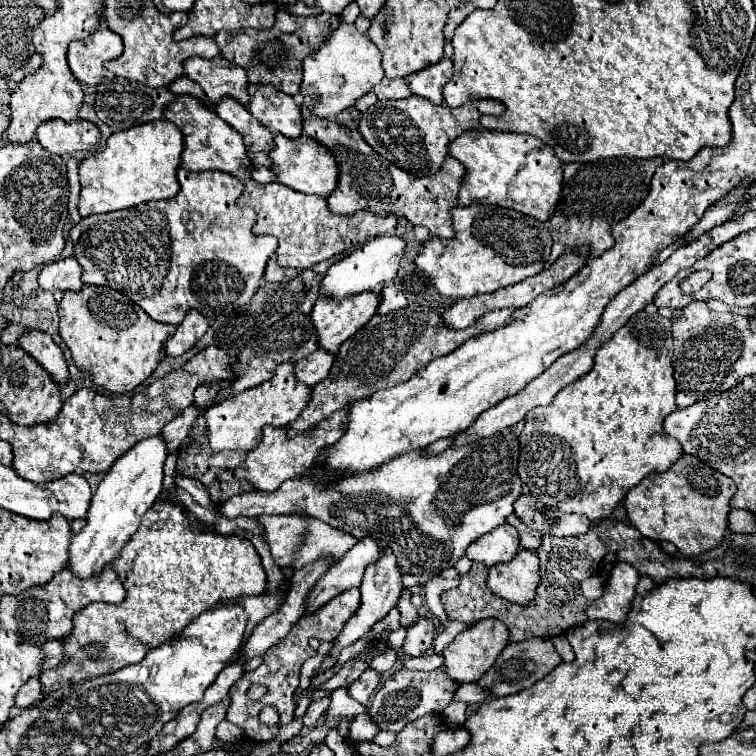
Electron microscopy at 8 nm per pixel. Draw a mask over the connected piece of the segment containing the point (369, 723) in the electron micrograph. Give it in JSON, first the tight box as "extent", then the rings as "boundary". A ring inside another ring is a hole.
{"extent":[351,713,381,741],"boundary":[[[361,713],[353,723],[351,723],[351,737],[355,741],[373,741],[373,737],[381,731],[381,727],[371,719],[369,713]]]}

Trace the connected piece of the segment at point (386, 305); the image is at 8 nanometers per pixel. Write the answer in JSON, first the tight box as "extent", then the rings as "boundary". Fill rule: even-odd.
{"extent":[377,285,407,315],"boundary":[[[385,285],[383,291],[381,291],[381,295],[383,295],[383,301],[381,301],[379,309],[377,309],[379,315],[387,315],[391,311],[407,307],[407,299],[405,299],[403,291],[399,291],[395,285]]]}

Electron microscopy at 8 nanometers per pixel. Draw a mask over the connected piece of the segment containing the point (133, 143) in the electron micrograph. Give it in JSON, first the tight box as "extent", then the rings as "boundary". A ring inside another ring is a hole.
{"extent":[77,119,183,217],"boundary":[[[167,119],[113,133],[101,153],[83,159],[79,165],[81,197],[77,207],[81,217],[129,209],[147,201],[173,199],[179,193],[177,169],[181,153],[183,133]]]}

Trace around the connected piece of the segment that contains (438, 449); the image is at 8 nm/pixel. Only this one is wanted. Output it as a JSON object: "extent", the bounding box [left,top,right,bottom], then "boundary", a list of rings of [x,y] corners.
{"extent":[424,436,454,455],"boundary":[[[450,436],[448,438],[437,440],[434,443],[432,443],[429,447],[424,449],[424,451],[425,453],[429,453],[430,455],[439,454],[450,447],[453,439],[454,439],[454,436]]]}

